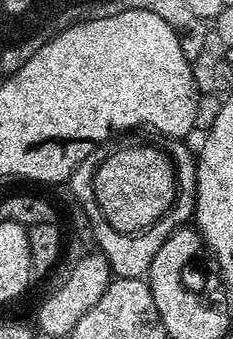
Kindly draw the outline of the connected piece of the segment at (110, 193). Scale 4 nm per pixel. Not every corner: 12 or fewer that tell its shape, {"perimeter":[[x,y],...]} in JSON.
{"perimeter":[[127,146],[93,170],[116,234],[138,236],[175,203],[166,149]]}

